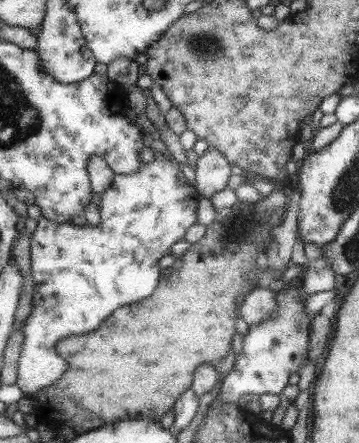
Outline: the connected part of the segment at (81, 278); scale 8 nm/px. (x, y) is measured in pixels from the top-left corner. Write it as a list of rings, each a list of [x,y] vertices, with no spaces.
[[[154,151],[153,161],[143,163],[131,175],[113,175],[111,185],[100,194],[98,205],[101,222],[97,226],[76,226],[39,217],[37,227],[30,234],[30,266],[33,292],[31,312],[23,323],[23,345],[17,361],[16,381],[23,396],[49,387],[65,370],[65,360],[55,352],[55,343],[63,337],[91,332],[115,308],[133,304],[154,292],[161,279],[157,262],[165,256],[171,244],[181,240],[185,230],[197,220],[197,192],[181,174],[173,157],[163,157]]]

